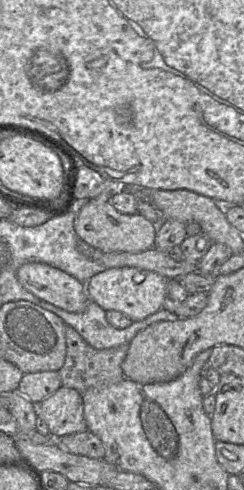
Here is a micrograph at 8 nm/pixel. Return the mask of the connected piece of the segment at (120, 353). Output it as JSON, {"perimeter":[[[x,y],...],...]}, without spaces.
{"perimeter":[[[66,326],[65,337],[66,358],[64,365],[58,371],[62,386],[76,389],[83,394],[89,388],[107,388],[125,378],[122,363],[129,344],[122,344],[109,349],[95,349],[71,326]]]}

